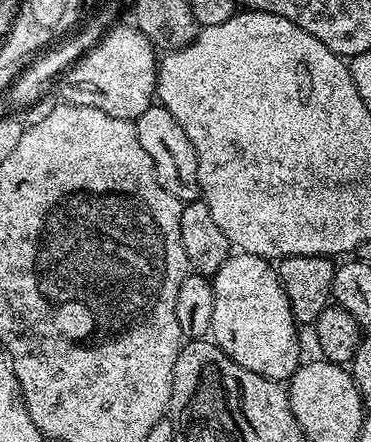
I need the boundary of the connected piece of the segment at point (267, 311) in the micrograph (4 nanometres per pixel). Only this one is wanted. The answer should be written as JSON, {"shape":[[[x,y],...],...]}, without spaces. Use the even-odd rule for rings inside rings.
{"shape":[[[237,251],[229,255],[228,261],[216,271],[211,281],[214,290],[211,339],[234,362],[238,362],[238,366],[254,374],[262,374],[271,380],[281,382],[291,380],[302,363],[302,357],[300,357],[300,340],[296,337],[298,325],[292,316],[290,302],[286,298],[286,290],[280,281],[279,271],[262,256]]]}

